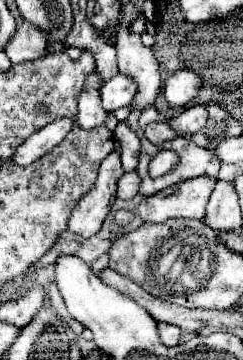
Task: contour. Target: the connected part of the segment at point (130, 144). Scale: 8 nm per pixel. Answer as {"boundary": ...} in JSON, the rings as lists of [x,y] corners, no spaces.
{"boundary":[[[122,121],[118,123],[114,137],[122,143],[122,165],[124,171],[134,171],[138,165],[138,155],[140,155],[140,139],[134,131],[130,131],[130,127]]]}

